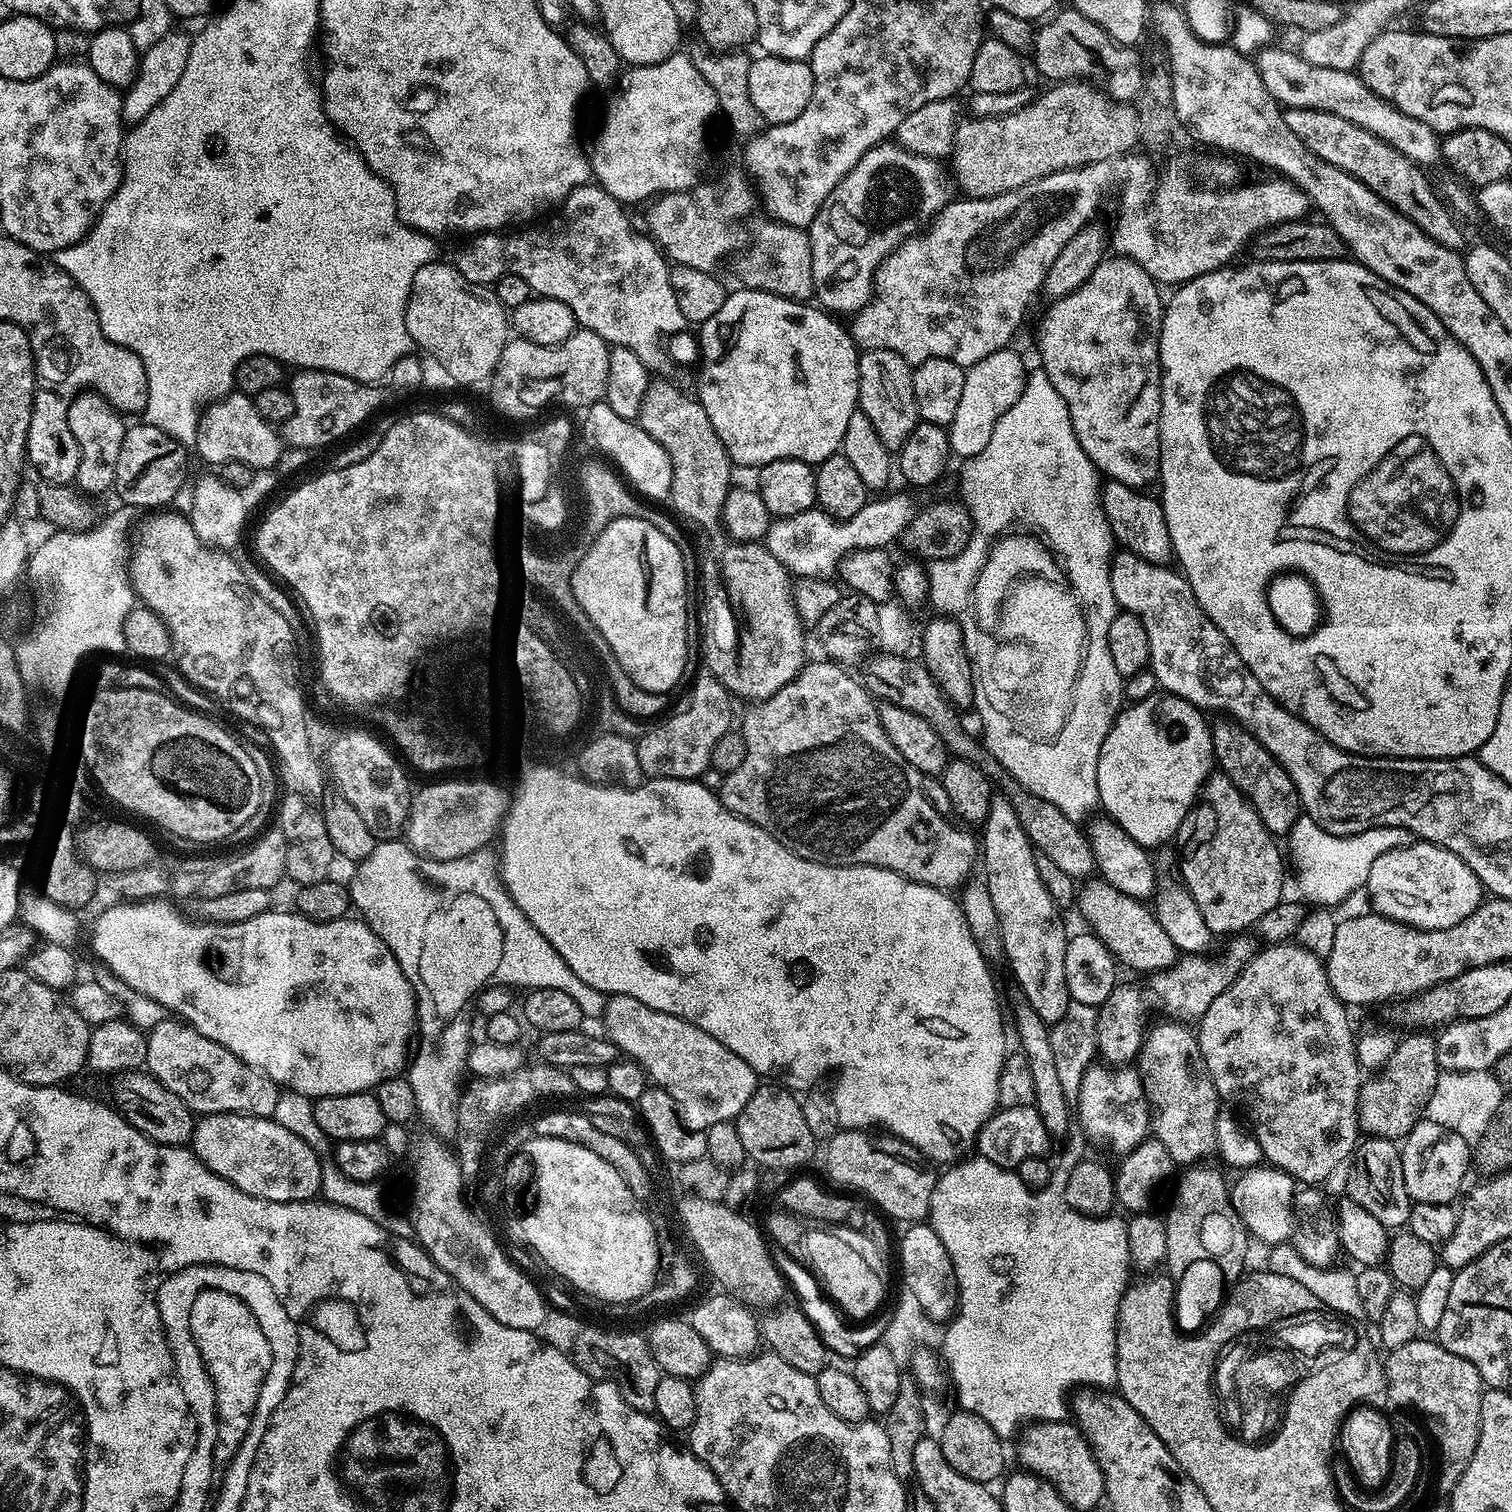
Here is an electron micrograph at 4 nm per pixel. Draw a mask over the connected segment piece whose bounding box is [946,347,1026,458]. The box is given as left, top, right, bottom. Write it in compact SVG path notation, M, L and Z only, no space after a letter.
M1011 347L998 350L965 371L958 410L946 426L953 457L971 458L982 454L982 450L986 450L986 442L990 442L990 434L994 434L998 418L1002 418L1002 414L1006 414L1006 410L1018 402L1024 389L1026 367L1020 361L1019 354L1012 351Z

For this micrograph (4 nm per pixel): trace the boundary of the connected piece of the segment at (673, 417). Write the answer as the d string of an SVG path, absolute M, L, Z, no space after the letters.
M672 382L653 383L648 390L648 397L644 399L644 409L640 412L638 421L640 427L666 450L666 454L672 463L672 495L670 504L673 504L675 511L682 517L685 512L718 512L723 514L723 506L726 496L732 485L733 463L728 458L728 451L724 449L722 438L714 430L710 418L706 418L706 410L701 406L699 399L687 396L679 392Z

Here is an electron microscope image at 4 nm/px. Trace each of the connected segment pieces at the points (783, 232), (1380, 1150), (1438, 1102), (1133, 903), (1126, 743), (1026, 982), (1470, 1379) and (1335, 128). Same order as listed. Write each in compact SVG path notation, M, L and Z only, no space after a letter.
M767 222L756 236L756 245L748 254L747 287L769 292L787 300L808 302L813 299L814 262L810 250L810 238L807 231L789 224Z
M1378 1136L1361 1139L1356 1145L1347 1172L1347 1199L1358 1202L1358 1206L1364 1207L1369 1214L1374 1214L1374 1218L1378 1218L1384 1228L1400 1230L1407 1225L1414 1202L1410 1194L1406 1194L1406 1182L1402 1178L1402 1158L1395 1139Z
M1490 1070L1462 1073L1439 1073L1436 1088L1424 1106L1425 1117L1446 1126L1469 1144L1483 1136L1504 1097L1500 1078Z
M1094 878L1083 885L1080 892L1080 912L1090 924L1091 931L1104 943L1121 965L1133 968L1136 972L1155 974L1175 967L1178 961L1178 949L1170 942L1170 934L1162 930L1159 915L1148 909L1143 900L1130 898L1122 894L1106 881Z
M1157 694L1129 703L1116 716L1106 742L1102 742L1102 754L1098 754L1099 807L1105 808L1118 827L1146 849L1155 850L1175 837L1205 778L1213 771L1212 730L1209 717L1204 716L1201 709L1181 696Z
M1003 794L991 797L989 810L982 821L982 868L984 864L983 883L990 890L990 898L994 898L994 911L998 913L998 926L1002 926L1002 942L1007 967L1012 967L1012 976L1024 995L1023 1003L1038 1014L1044 1023L1051 1026L1065 1014L1070 1001L1066 986L1066 946L1069 929L1064 929L1064 920L1056 909L1057 897L1042 882L1040 860L1033 848L1022 822L1018 818L1016 808L1011 799Z
M1417 1338L1387 1353L1383 1361L1386 1396L1400 1408L1413 1408L1436 1420L1436 1440L1440 1443L1440 1476L1444 1479L1445 1489L1450 1490L1458 1478L1462 1478L1462 1470L1470 1466L1470 1458L1474 1458L1486 1385L1478 1370L1474 1370L1466 1358L1450 1354L1450 1350L1443 1348L1435 1339L1424 1339L1428 1340Z
M1284 108L1284 117L1290 130L1294 130L1294 134L1298 134L1310 151L1318 154L1318 158L1361 180L1366 187L1374 190L1374 194L1378 194L1378 198L1382 198L1382 202L1389 204L1400 215L1410 218L1410 222L1414 222L1414 226L1418 226L1418 230L1425 232L1435 244L1457 250L1465 247L1464 232L1456 225L1457 217L1450 211L1441 193L1439 196L1432 189L1424 173L1427 171L1406 158L1406 154L1382 142L1382 138L1370 134L1370 130L1362 130L1362 126L1346 122L1346 118L1338 118L1338 114L1330 114L1326 110Z

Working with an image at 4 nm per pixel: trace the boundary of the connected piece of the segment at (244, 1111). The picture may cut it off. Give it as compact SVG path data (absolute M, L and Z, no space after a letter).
M165 1018L146 1032L147 1071L166 1090L178 1094L193 1113L242 1114L243 1116L266 1116L271 1118L274 1106L278 1106L281 1089L264 1073L251 1068L238 1054L226 1050L218 1042L206 1038L179 1018Z

